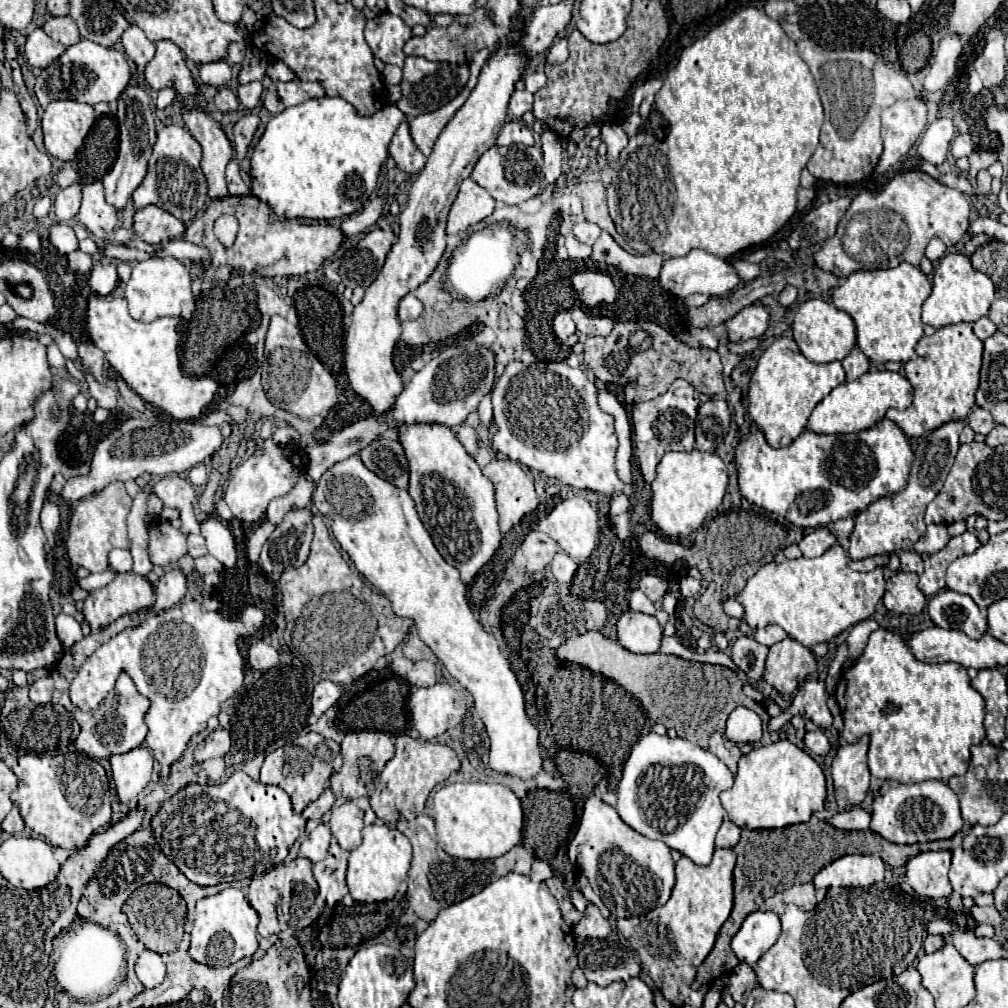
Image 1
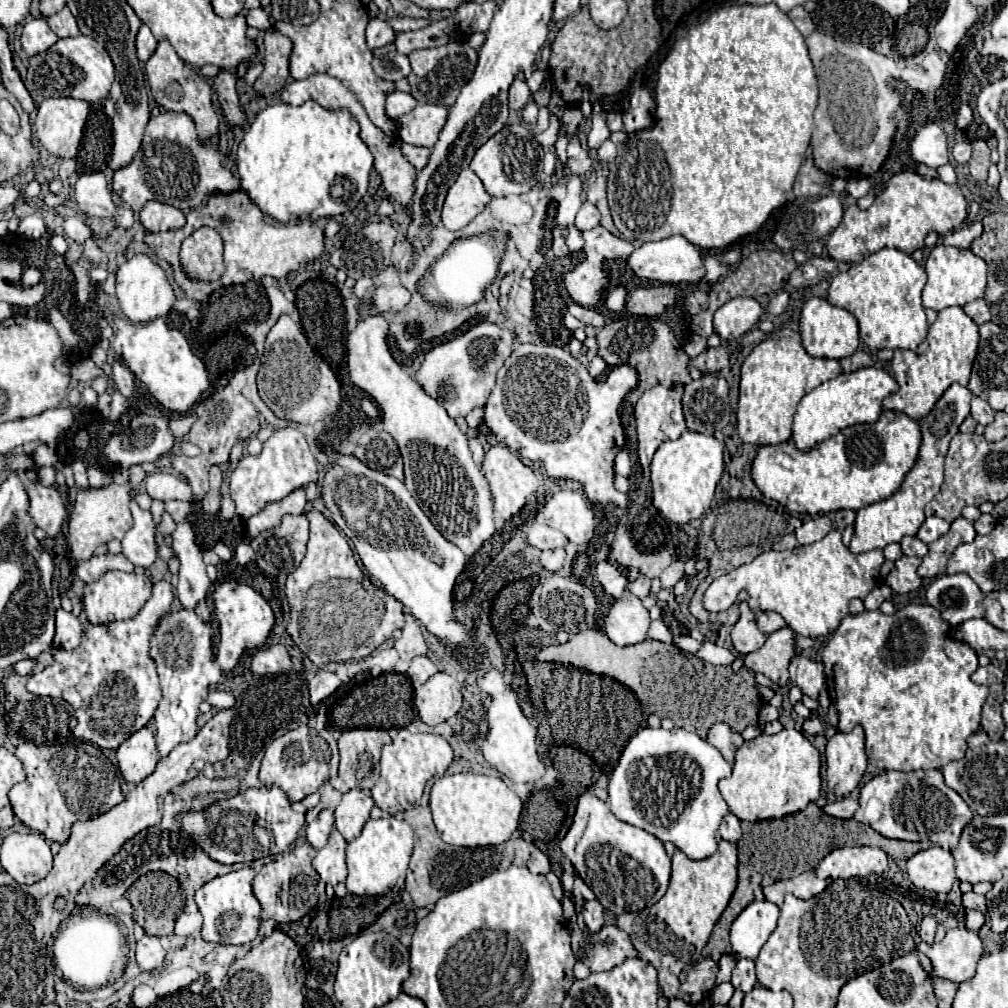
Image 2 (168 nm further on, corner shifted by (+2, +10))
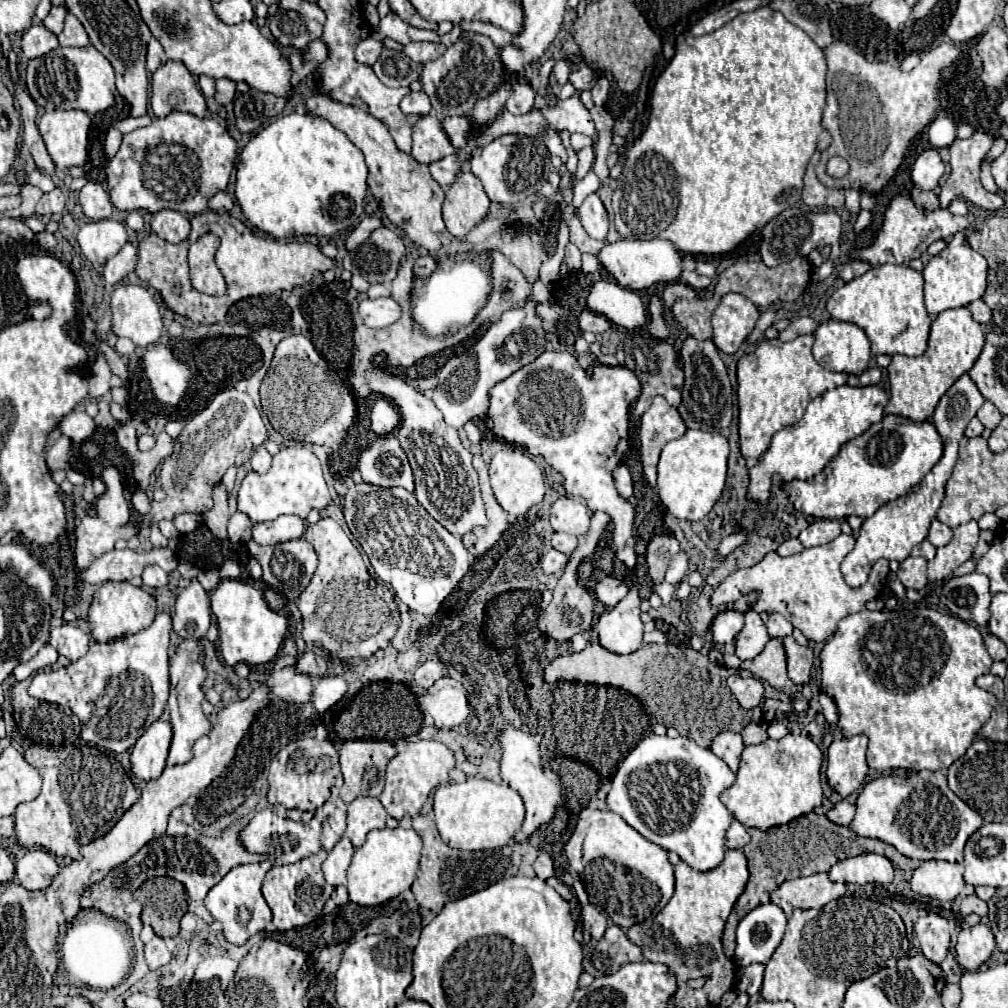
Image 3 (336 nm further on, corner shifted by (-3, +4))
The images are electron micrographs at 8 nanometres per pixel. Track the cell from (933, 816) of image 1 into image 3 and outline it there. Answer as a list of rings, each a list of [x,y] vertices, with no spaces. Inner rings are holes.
[[[921,770],[911,774],[909,778],[903,776],[881,776],[863,786],[863,790],[857,796],[857,812],[851,820],[849,828],[857,836],[865,838],[877,838],[891,846],[895,846],[903,856],[915,858],[915,860],[949,860],[949,862],[963,862],[963,846],[969,840],[969,836],[983,826],[983,818],[979,812],[971,810],[961,798],[957,798],[949,786],[943,772],[929,772]]]

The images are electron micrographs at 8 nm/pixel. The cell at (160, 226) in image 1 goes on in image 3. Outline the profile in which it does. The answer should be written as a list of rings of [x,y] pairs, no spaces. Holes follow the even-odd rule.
[[[161,210],[157,214],[153,214],[153,220],[151,220],[151,230],[167,240],[167,242],[183,242],[187,240],[189,232],[191,232],[191,224],[187,220],[187,216],[183,216],[181,212],[177,210]]]

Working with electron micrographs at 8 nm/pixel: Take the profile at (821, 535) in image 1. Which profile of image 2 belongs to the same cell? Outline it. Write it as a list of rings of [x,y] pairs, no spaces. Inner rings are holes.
[[[816,516],[808,522],[804,522],[796,530],[796,538],[798,538],[798,544],[812,544],[812,542],[822,540],[830,530],[832,530],[830,518],[828,516]]]

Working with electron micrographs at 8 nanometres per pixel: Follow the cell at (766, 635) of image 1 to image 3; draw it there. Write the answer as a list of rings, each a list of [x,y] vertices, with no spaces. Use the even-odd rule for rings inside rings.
[[[769,614],[767,620],[765,620],[765,624],[767,624],[767,630],[769,630],[771,638],[783,638],[783,636],[787,636],[787,634],[793,632],[791,622],[787,622],[781,614]]]

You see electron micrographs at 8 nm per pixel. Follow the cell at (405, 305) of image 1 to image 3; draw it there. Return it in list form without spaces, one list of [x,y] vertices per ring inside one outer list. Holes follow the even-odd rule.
[[[365,298],[359,304],[359,316],[369,328],[387,328],[399,318],[401,310],[393,298]]]

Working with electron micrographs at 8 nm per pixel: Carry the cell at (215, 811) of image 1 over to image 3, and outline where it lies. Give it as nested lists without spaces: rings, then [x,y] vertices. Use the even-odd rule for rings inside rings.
[[[269,808],[257,812],[253,816],[251,824],[241,832],[241,842],[247,846],[247,850],[257,852],[257,854],[267,854],[269,858],[275,858],[277,864],[293,864],[305,856],[317,854],[323,848],[321,840],[319,840],[321,832],[311,830],[307,824],[297,824],[293,820],[287,820],[283,814],[272,812],[273,810],[269,810]]]

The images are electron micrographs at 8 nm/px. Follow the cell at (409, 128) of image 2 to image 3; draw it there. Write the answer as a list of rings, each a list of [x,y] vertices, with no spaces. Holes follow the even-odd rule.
[[[433,116],[421,118],[413,126],[413,152],[411,156],[421,164],[437,162],[449,154],[453,154],[455,148],[451,146],[449,138],[443,134],[441,122]]]

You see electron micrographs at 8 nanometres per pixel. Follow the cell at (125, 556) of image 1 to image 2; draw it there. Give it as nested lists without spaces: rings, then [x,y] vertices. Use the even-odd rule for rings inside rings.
[[[134,500],[130,502],[130,512],[134,518],[134,526],[122,538],[122,554],[134,564],[142,568],[150,568],[156,560],[154,546],[154,520],[150,510],[142,510]]]

